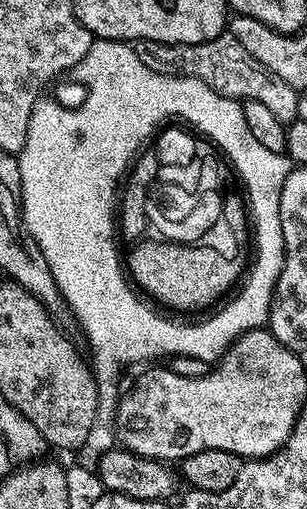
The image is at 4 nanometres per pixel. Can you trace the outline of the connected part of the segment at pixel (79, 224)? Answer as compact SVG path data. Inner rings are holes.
M96 39L85 54L85 58L81 58L81 62L73 70L73 77L74 76L77 83L84 84L84 86L87 87L87 97L84 98L83 104L77 105L76 108L66 108L65 105L58 104L55 100L47 100L47 98L41 98L35 103L35 108L31 112L31 121L29 122L29 130L25 138L25 146L22 152L18 153L17 156L19 169L21 170L21 186L19 187L18 193L21 197L23 224L26 226L29 235L37 242L37 246L41 250L45 262L49 262L49 270L53 270L53 278L57 282L59 293L63 295L69 312L71 308L72 314L83 323L83 332L87 335L88 342L91 343L92 356L89 356L89 360L93 365L93 371L95 373L95 385L97 386L97 394L99 395L99 406L104 413L107 411L107 414L111 414L114 413L116 403L121 395L121 387L119 388L119 364L139 364L142 360L153 359L154 356L172 358L181 355L189 355L191 358L201 358L215 362L222 357L223 353L226 352L244 332L252 332L255 328L262 328L270 321L271 299L275 296L275 287L277 286L279 275L285 262L285 238L281 230L281 190L283 189L285 178L289 178L290 172L242 172L238 176L241 184L247 187L247 204L251 207L251 224L255 227L255 244L253 240L253 258L255 254L255 261L251 264L251 273L248 274L247 281L243 284L243 289L241 289L220 312L213 313L208 320L203 320L200 324L174 324L173 321L166 320L163 316L158 316L145 301L138 300L138 298L135 297L134 290L127 285L127 280L123 277L123 268L119 265L119 252L115 249L117 193L120 191L121 181L124 179L125 173L132 167L136 157L140 155L141 149L144 147L142 144L145 143L147 139L148 143L148 141L156 135L157 129L155 129L155 127L157 127L162 120L167 120L170 116L180 116L181 119L188 120L193 127L200 128L200 130L211 139L210 144L209 141L202 140L201 137L194 136L193 133L186 132L183 128L167 128L162 129L162 131L158 133L161 137L161 142L167 142L167 144L169 144L167 150L171 150L171 152L165 154L165 156L157 156L153 150L153 158L151 158L151 160L155 162L155 164L153 164L153 174L149 176L149 180L145 180L143 196L141 196L139 204L143 206L143 214L141 214L141 218L145 216L143 224L145 224L145 226L151 226L151 236L155 236L159 244L143 244L143 248L132 247L130 251L128 251L127 268L131 271L132 278L135 279L157 303L164 304L165 307L172 308L175 312L199 312L202 308L207 308L210 304L217 303L218 300L238 282L239 275L243 272L245 259L239 254L238 244L249 244L249 234L247 234L247 208L243 205L239 188L231 182L231 178L233 179L232 169L219 150L223 144L223 132L247 132L247 123L245 122L242 103L237 100L231 100L228 96L217 94L205 82L201 82L192 76L153 71L149 66L145 66L145 62L141 62L141 58L137 58L134 47L132 47L130 43L121 40ZM222 188L223 194L225 194L225 191L229 194L229 202L225 202L225 204L229 206L229 212L227 212L229 216L213 216L213 208L203 208L203 204L189 204L189 202L193 202L193 200L203 200L203 194L221 194ZM197 208L201 208L201 216L195 214ZM219 222L225 222L225 224L229 226L229 230L231 230L233 236L215 236L215 252L207 252L207 248L177 248L177 240L179 240L179 238L183 238L183 240L189 242L191 246L203 246L199 240L207 240L207 238L203 238L203 234L209 234Z

